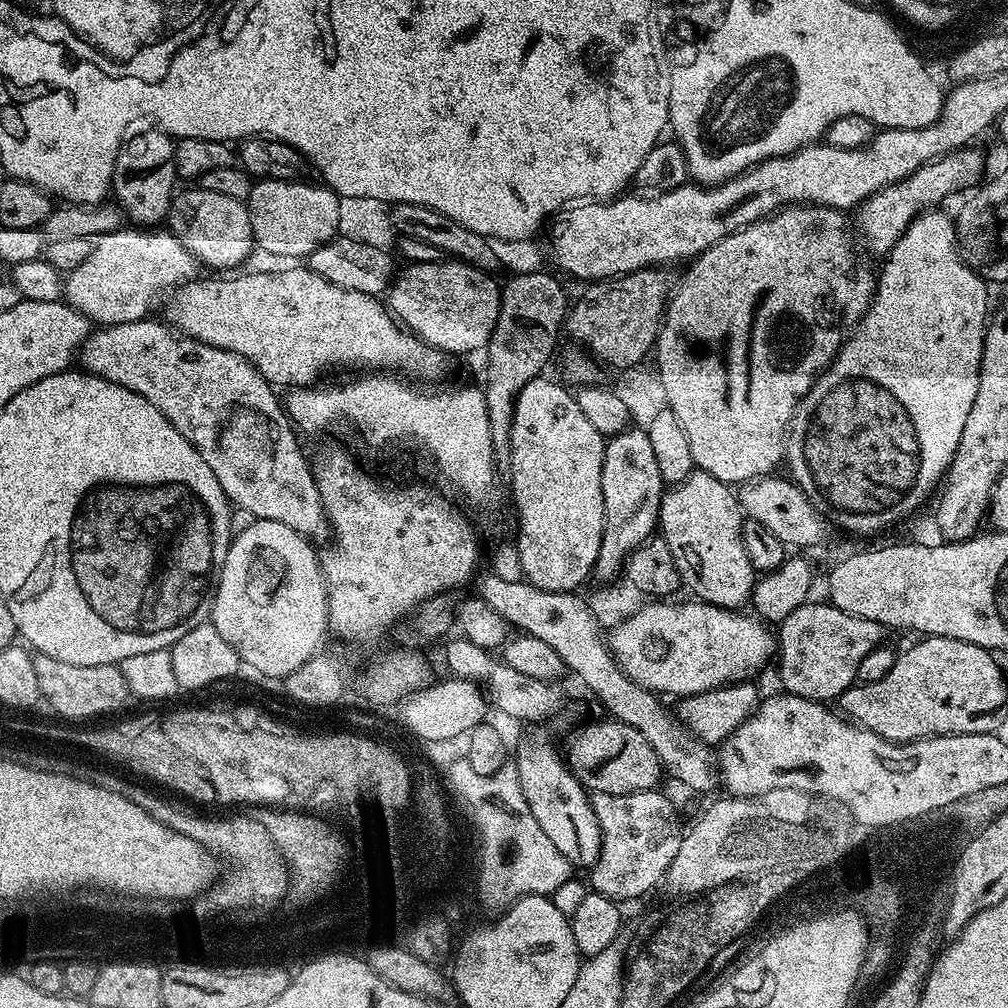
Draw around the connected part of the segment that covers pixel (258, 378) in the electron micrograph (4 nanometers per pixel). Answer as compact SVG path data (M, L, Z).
M149 318L99 327L80 349L78 360L84 363L81 364L83 371L106 378L126 390L134 390L142 394L146 402L158 406L166 419L200 451L202 458L206 458L210 470L214 470L229 501L237 509L245 508L249 517L257 520L282 522L282 526L290 526L290 530L309 542L329 539L330 521L316 485L313 465L310 460L308 464L300 449L301 437L281 397L280 400L276 397L277 389L262 378L260 371L246 358L181 335L175 327L167 328L156 318Z

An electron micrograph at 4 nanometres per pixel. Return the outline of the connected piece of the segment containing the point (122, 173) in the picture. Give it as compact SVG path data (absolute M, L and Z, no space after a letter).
M152 126L149 132L129 135L121 143L112 171L111 191L114 196L116 192L115 203L133 225L160 226L163 220L165 223L169 219L174 193L177 191L176 180L176 146L173 137L167 132Z

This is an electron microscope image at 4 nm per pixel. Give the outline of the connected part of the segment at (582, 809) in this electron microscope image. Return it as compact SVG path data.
M524 744L515 757L522 791L530 810L546 832L547 837L577 869L591 869L599 858L600 828L589 793L568 767L565 757L548 744Z

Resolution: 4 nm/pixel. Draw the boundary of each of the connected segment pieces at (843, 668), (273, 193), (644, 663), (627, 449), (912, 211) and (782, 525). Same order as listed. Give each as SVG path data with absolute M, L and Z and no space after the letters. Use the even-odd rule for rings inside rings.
M810 600L806 604L803 604L794 612L787 616L784 620L779 623L778 628L780 628L776 638L776 662L780 664L780 680L785 688L783 688L789 695L794 695L798 697L804 697L807 700L819 700L821 702L832 702L835 701L841 693L845 692L846 689L850 688L854 682L857 674L857 668L860 662L865 658L866 654L870 652L872 648L881 647L882 641L880 640L886 635L885 629L878 622L870 622L869 619L864 619L856 615L850 615L838 607L834 606L829 602L815 602L815 600Z
M303 179L255 181L247 198L253 241L272 256L307 258L318 246L337 239L341 197L323 183L303 184Z
M688 598L685 604L668 604L672 602L644 602L640 609L634 614L630 614L628 618L617 624L607 633L606 641L608 649L613 658L616 659L618 666L624 671L625 675L630 677L635 684L640 684L644 688L655 694L663 694L662 692L669 692L675 698L683 698L686 696L693 696L694 694L702 694L709 692L715 688L725 688L728 684L739 684L741 682L748 682L753 679L752 675L774 656L774 636L773 633L768 633L769 625L765 621L757 618L755 615L747 614L740 610L733 610L730 608L718 608L713 604L706 604L697 602L695 599Z
M629 426L624 432L611 437L605 443L602 458L602 498L604 499L604 529L602 530L602 546L598 550L598 558L594 569L595 575L601 576L604 582L612 582L621 575L623 566L633 550L643 540L648 540L657 531L660 523L660 500L664 497L666 485L662 474L658 474L658 462L654 458L654 446L650 446L650 438L643 427Z
M975 147L961 148L959 152L951 152L940 160L933 160L931 164L923 164L914 174L897 184L886 186L878 190L859 205L854 216L854 224L864 235L864 244L872 252L877 252L880 258L887 256L888 251L902 238L902 234L910 226L915 216L925 210L935 209L951 192L960 192L963 188L971 189L977 183L976 179L984 172L984 156L975 152ZM972 184L972 185L971 185ZM860 212L860 213L859 213ZM857 224L857 225L856 225Z
M769 474L753 480L741 487L738 492L740 511L750 520L762 522L778 542L792 550L808 550L820 544L828 536L830 524L827 519L812 505L811 500L797 484L780 474Z

